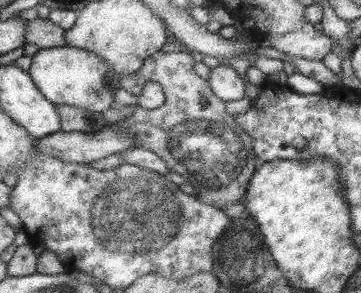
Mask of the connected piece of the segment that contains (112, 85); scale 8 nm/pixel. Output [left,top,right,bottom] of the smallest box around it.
[29,47,122,112]

